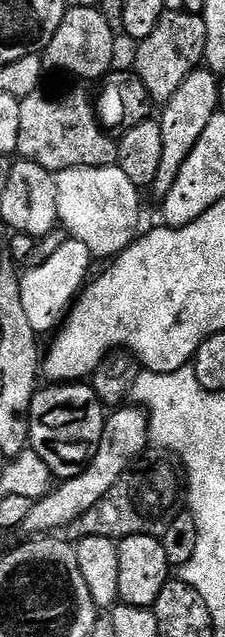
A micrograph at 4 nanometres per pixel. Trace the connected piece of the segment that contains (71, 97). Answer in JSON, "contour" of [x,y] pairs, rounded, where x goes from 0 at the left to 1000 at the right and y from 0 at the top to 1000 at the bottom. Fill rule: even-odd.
{"contour":[[[178,140],[84,155],[93,199],[76,209],[80,242],[124,256],[182,259],[200,267],[258,272],[329,262],[502,262],[529,253],[529,226],[489,218],[480,207],[422,179],[409,151],[369,143],[280,143],[267,149],[204,149]]]}

